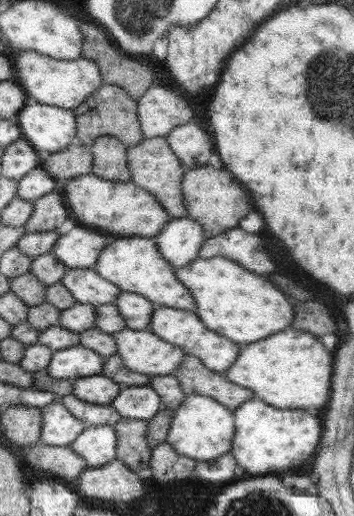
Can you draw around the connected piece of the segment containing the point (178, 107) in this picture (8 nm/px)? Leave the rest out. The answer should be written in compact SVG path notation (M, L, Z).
M153 85L138 101L138 118L143 137L166 136L172 127L193 119L193 109L171 88Z

